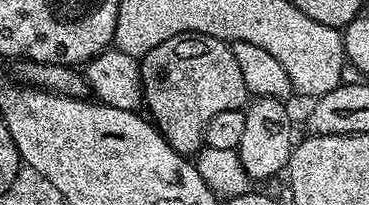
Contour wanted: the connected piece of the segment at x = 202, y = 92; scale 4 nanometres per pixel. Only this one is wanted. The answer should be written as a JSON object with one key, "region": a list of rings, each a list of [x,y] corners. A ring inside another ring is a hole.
{"region":[[[193,34],[173,36],[148,50],[140,63],[145,111],[154,127],[177,152],[186,154],[189,148],[201,149],[206,127],[216,114],[236,111],[247,103],[248,93],[240,74],[240,62],[236,62],[236,56],[225,40]]]}

